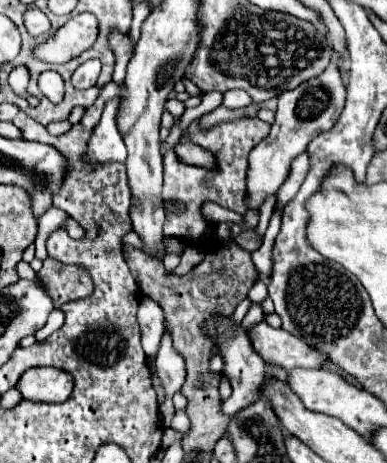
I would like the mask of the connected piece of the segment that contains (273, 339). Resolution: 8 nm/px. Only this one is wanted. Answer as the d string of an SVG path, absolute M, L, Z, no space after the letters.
M265 321L251 329L251 345L267 363L277 363L287 371L295 367L319 369L329 363L329 355L307 345L285 329L275 329Z

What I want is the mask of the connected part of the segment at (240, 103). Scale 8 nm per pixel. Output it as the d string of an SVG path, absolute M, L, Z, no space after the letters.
M233 89L233 91L227 91L225 93L225 99L223 99L223 105L225 107L231 107L231 109L239 109L239 107L247 107L251 105L253 99L247 91L241 91L241 89Z

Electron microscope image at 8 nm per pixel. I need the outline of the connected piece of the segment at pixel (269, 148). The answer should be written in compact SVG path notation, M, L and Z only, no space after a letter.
M329 63L329 67L319 77L313 77L301 83L299 87L279 95L277 117L271 127L271 133L249 155L247 207L261 207L267 195L279 191L279 187L285 183L289 175L291 161L307 149L311 139L315 139L323 131L329 131L337 123L345 105L345 95L347 95L347 89L341 79L339 67L335 63Z

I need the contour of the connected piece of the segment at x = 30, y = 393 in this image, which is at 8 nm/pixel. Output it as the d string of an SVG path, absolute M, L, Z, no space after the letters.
M35 367L21 375L17 389L29 401L63 403L73 391L73 377L55 367Z

